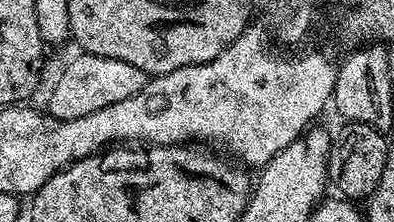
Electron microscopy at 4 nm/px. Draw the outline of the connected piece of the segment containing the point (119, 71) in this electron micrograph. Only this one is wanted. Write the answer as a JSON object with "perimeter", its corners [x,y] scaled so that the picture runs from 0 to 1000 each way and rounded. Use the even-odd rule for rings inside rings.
{"perimeter":[[[216,239],[198,252],[160,311],[127,410],[127,450],[112,468],[114,495],[132,527],[183,545],[193,527],[223,527],[244,491],[274,491],[294,455],[325,455],[355,401],[365,401],[376,342],[345,293],[322,293],[317,275],[284,275],[284,257],[244,257]]]}

